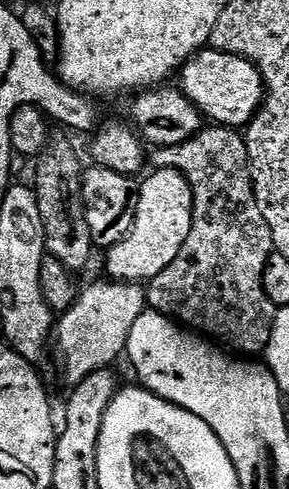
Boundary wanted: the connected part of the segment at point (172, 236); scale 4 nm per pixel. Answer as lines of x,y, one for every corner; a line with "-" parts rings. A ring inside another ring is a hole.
154,168
151,173
146,181
138,184
136,218
132,222
132,230
128,230
124,239
116,242
105,253
105,275
111,281
145,285
154,280
160,270
168,270
168,266
176,262
180,246
188,242
194,209
192,188
188,186
188,180
174,168

